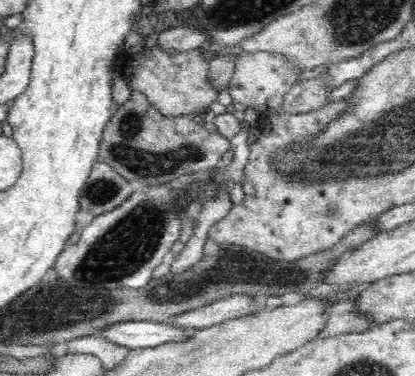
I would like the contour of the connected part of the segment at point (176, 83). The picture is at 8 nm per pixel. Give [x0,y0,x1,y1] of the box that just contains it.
[124,49,220,116]

